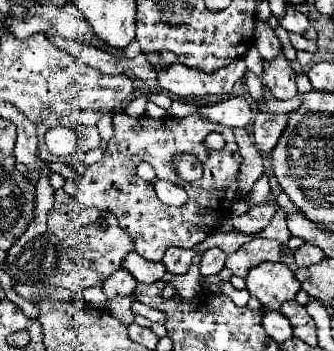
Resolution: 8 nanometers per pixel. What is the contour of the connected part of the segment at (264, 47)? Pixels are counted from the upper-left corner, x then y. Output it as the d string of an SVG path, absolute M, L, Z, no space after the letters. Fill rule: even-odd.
M256 17L256 25L254 25L254 47L258 49L258 53L262 55L262 59L274 59L280 53L280 41L274 35L274 31L268 27L266 21L260 21Z

